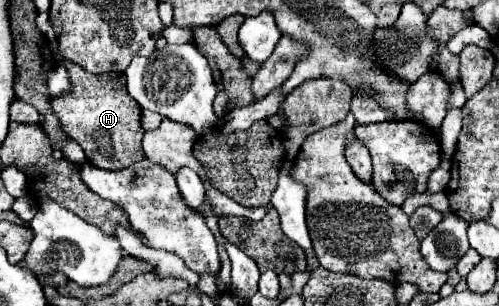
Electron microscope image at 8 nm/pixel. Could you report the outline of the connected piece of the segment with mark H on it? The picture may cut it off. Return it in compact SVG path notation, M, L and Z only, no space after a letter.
M63 62L63 66L69 70L73 86L69 94L55 98L51 108L59 118L63 132L79 142L89 164L117 172L141 160L141 138L145 132L141 128L141 108L137 102L133 102L133 98L129 98L129 92L125 90L125 76L119 72L91 74L71 62Z

